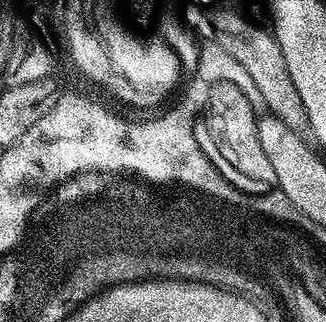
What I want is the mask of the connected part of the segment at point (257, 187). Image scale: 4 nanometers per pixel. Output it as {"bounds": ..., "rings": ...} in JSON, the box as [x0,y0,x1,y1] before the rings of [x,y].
{"bounds":[200,85,277,197],"rings":[[[214,85],[209,88],[210,102],[204,107],[204,113],[212,113],[212,121],[200,121],[216,135],[222,135],[224,145],[230,147],[232,155],[236,155],[236,165],[240,167],[240,183],[242,192],[249,197],[266,197],[277,188],[276,172],[264,153],[263,146],[257,136],[259,116],[254,115],[254,107],[250,104],[251,96],[240,88],[229,85]]]}

